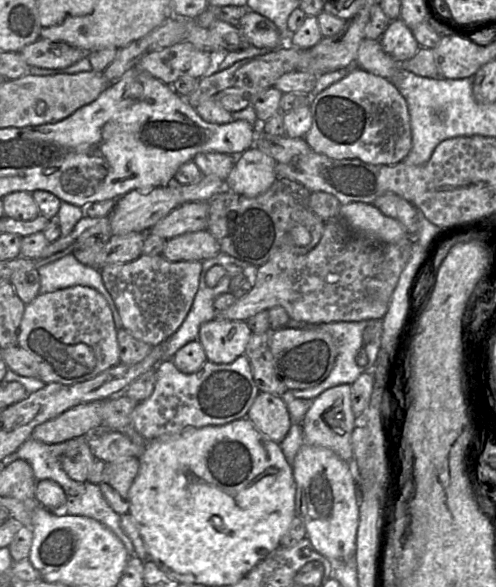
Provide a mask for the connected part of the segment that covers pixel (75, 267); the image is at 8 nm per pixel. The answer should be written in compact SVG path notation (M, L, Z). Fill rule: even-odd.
M71 253L54 262L40 266L37 271L40 277L39 294L54 292L73 286L93 288L102 294L107 301L112 311L117 331L122 328L118 310L103 283L102 275L98 268L81 264Z

